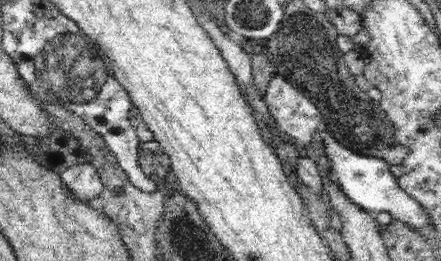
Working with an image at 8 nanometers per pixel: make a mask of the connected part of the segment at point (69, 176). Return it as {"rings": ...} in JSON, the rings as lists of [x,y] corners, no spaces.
{"rings":[[[77,163],[63,170],[60,176],[71,196],[79,198],[81,202],[88,203],[102,193],[103,182],[92,163]]]}

